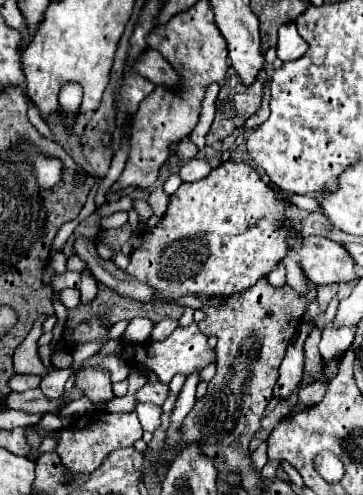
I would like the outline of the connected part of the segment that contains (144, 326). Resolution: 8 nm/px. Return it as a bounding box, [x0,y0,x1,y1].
[124,317,154,343]

